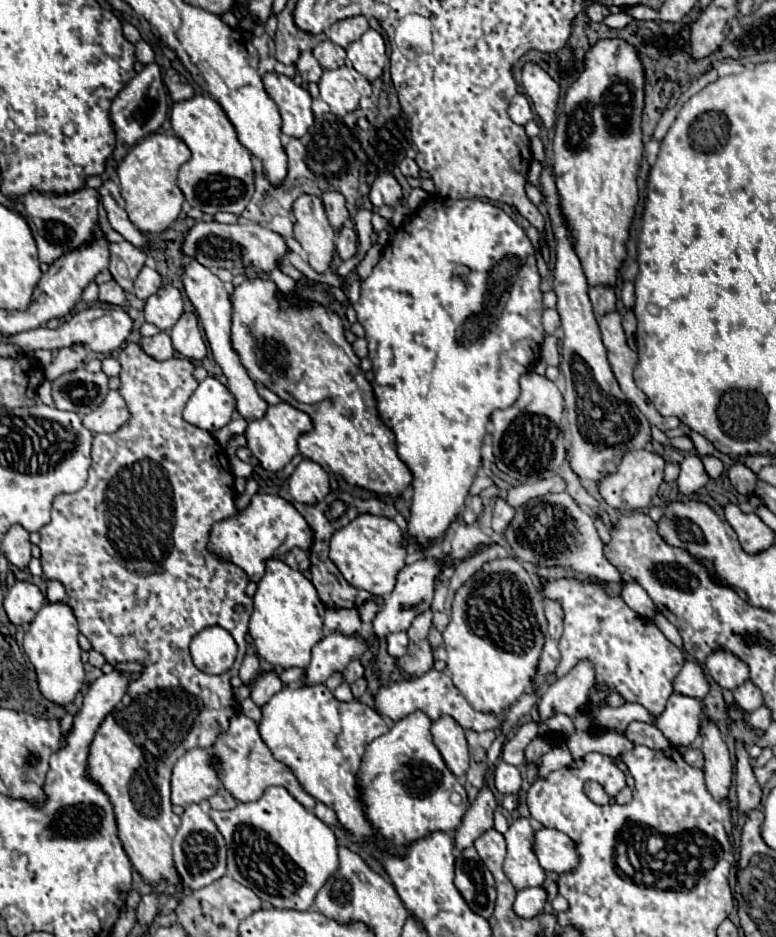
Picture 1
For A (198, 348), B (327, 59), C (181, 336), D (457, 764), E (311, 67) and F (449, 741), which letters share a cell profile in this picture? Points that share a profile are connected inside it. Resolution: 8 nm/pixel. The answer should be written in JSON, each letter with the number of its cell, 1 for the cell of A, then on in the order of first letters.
{"A":1,"B":2,"C":1,"D":3,"E":4,"F":3}

